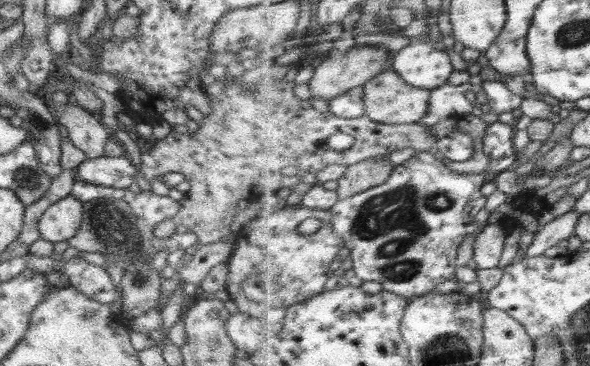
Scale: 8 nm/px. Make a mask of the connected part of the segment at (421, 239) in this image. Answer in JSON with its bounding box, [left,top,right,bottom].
[329,151,517,298]

